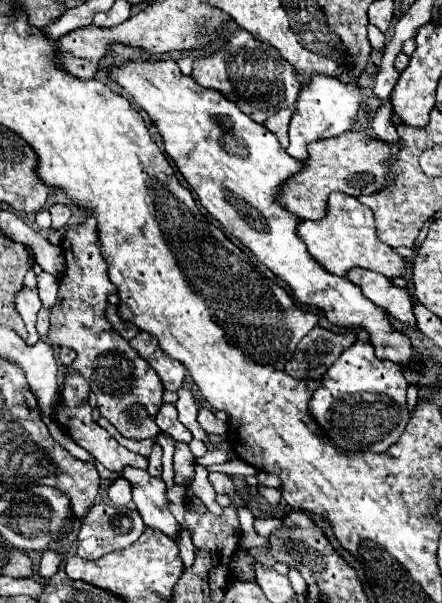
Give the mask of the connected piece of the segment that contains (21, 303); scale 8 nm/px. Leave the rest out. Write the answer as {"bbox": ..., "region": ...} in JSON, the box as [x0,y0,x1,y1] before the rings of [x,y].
{"bbox":[16,288,42,346],"region":[[[22,288],[16,294],[16,310],[26,324],[26,330],[28,330],[26,344],[30,344],[30,346],[40,340],[40,336],[36,332],[36,314],[38,314],[40,308],[42,308],[42,304],[40,304],[36,288]]]}

